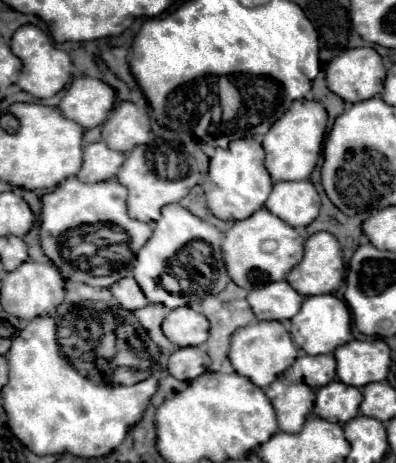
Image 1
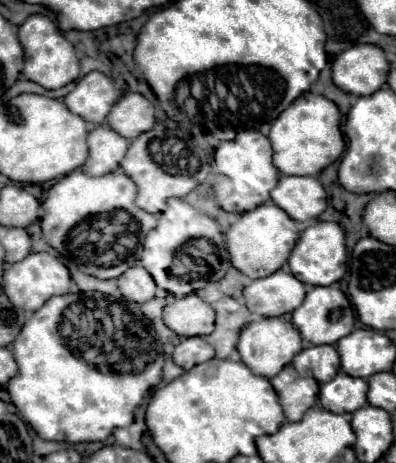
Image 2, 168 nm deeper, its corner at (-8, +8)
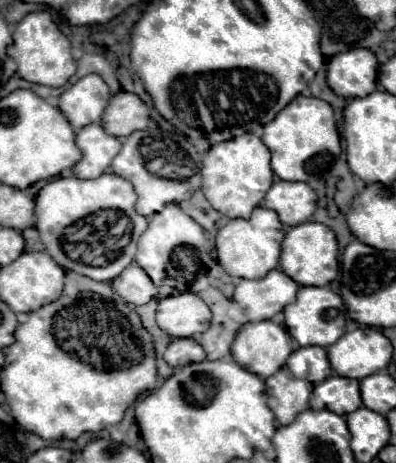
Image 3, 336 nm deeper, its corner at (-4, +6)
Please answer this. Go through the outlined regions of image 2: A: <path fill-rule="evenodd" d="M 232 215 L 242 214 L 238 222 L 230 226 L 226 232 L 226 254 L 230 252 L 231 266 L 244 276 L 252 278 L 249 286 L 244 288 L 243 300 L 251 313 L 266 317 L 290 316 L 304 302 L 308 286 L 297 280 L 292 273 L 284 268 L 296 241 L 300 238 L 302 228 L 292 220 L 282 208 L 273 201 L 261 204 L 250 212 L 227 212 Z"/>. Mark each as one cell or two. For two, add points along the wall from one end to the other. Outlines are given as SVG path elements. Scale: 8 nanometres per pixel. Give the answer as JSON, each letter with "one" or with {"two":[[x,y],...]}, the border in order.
{"A":{"two":[[279,270],[277,269],[270,275],[258,277],[252,281]]}}

